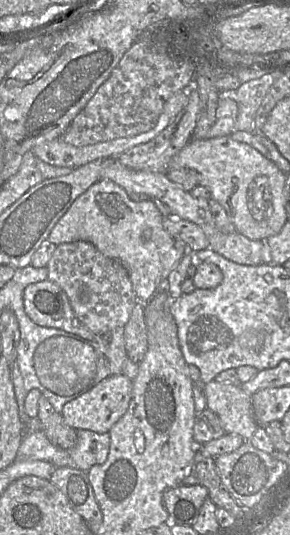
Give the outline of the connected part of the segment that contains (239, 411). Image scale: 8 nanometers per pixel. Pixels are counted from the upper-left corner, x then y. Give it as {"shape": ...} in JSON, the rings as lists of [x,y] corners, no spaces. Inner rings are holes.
{"shape":[[[215,380],[204,385],[207,408],[221,421],[227,434],[238,434],[249,441],[258,424],[255,421],[251,395],[240,386],[223,384]]]}

